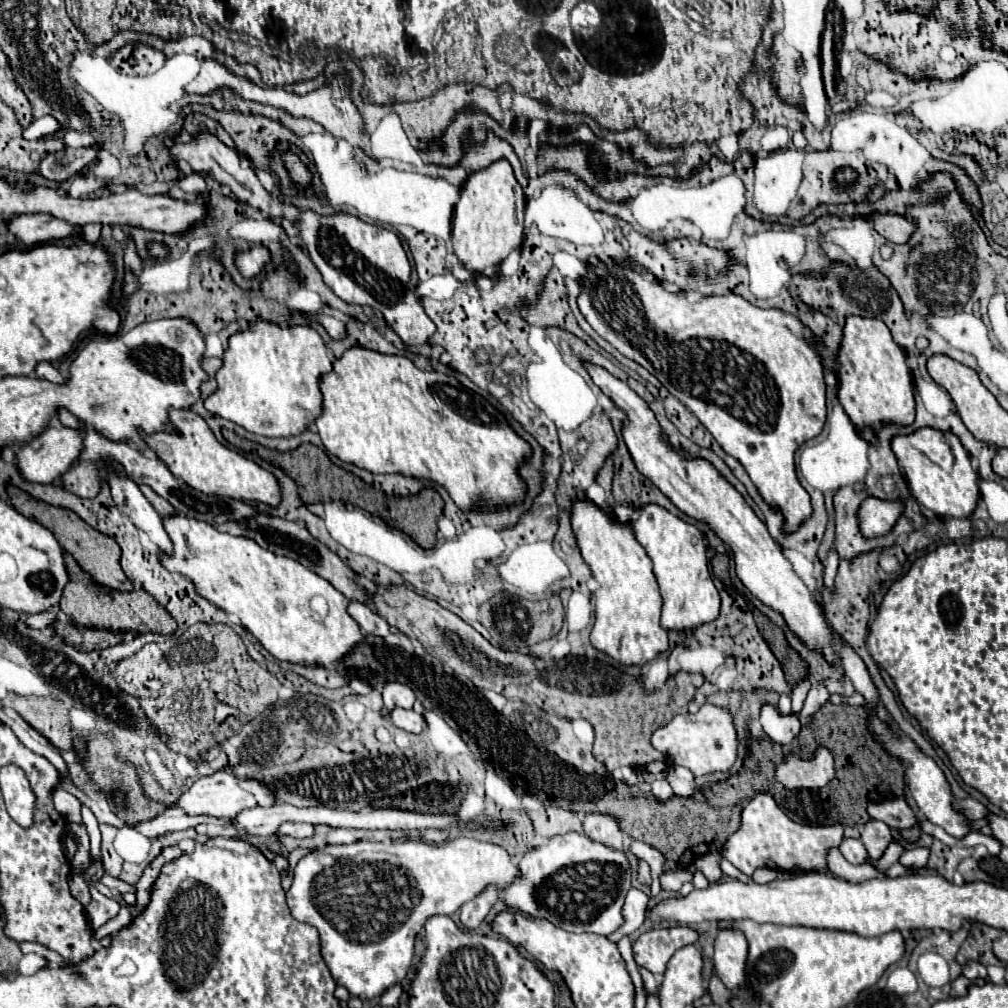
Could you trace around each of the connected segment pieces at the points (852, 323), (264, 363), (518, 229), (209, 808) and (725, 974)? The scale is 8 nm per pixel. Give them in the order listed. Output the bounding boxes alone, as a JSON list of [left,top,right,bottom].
[[839,317,915,431],[205,319,333,437],[453,161,525,279],[175,771,275,817],[715,931,747,989]]

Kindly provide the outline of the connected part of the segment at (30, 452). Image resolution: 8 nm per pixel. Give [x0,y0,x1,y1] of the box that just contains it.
[15,425,87,485]

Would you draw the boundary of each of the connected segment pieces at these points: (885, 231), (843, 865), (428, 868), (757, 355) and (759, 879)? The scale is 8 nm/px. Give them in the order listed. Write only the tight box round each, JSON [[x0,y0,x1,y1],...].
[[869,213,915,245],[827,849,875,881],[287,837,519,1001],[579,263,827,533],[753,867,777,883]]

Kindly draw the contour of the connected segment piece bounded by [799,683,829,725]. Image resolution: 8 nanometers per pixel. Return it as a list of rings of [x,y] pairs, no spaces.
[[[817,683],[815,687],[809,689],[809,695],[805,699],[805,705],[801,709],[801,715],[799,715],[799,721],[801,725],[811,725],[813,721],[813,715],[819,711],[821,705],[825,705],[829,701],[829,693],[825,689],[823,683]]]

